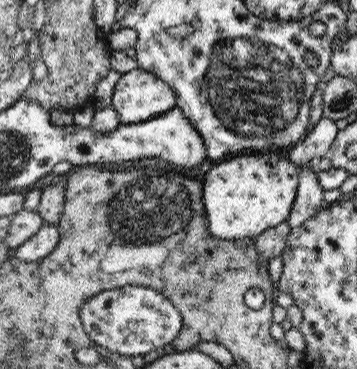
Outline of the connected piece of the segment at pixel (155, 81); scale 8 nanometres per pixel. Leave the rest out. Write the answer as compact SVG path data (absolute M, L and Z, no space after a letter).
M139 68L125 74L117 85L113 106L122 123L143 123L178 107L177 93L156 72Z

